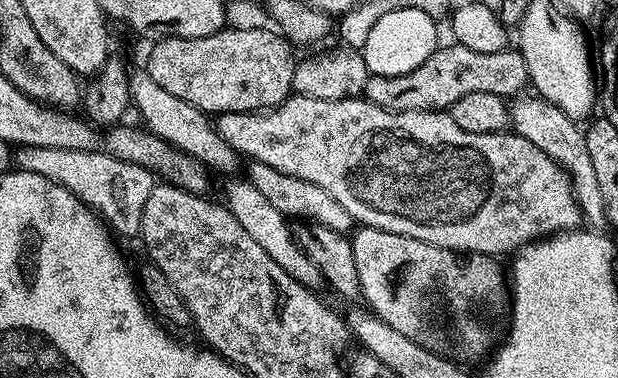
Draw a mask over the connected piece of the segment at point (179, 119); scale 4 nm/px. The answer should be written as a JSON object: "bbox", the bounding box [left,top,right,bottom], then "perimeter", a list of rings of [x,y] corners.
{"bbox":[128,71,242,175],"perimeter":[[[147,71],[133,72],[129,76],[128,91],[131,104],[140,112],[141,119],[145,121],[143,124],[156,136],[164,141],[169,141],[176,149],[198,159],[209,170],[218,169],[222,173],[228,173],[224,175],[235,174],[232,172],[240,164],[242,165],[240,154],[233,151],[230,143],[226,143],[226,139],[222,139],[222,135],[218,135],[213,118],[209,114],[170,95],[170,91],[162,91],[162,87],[158,87],[158,83],[154,83],[154,79]]]}

